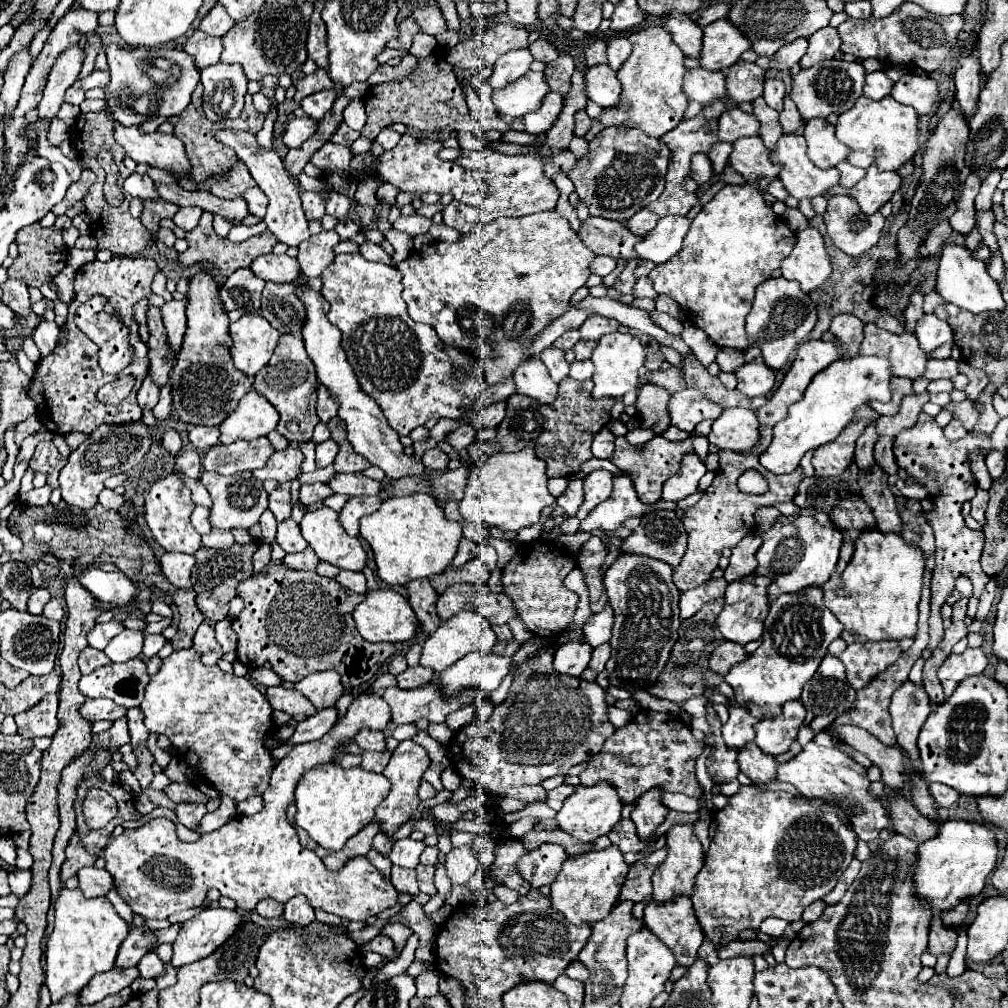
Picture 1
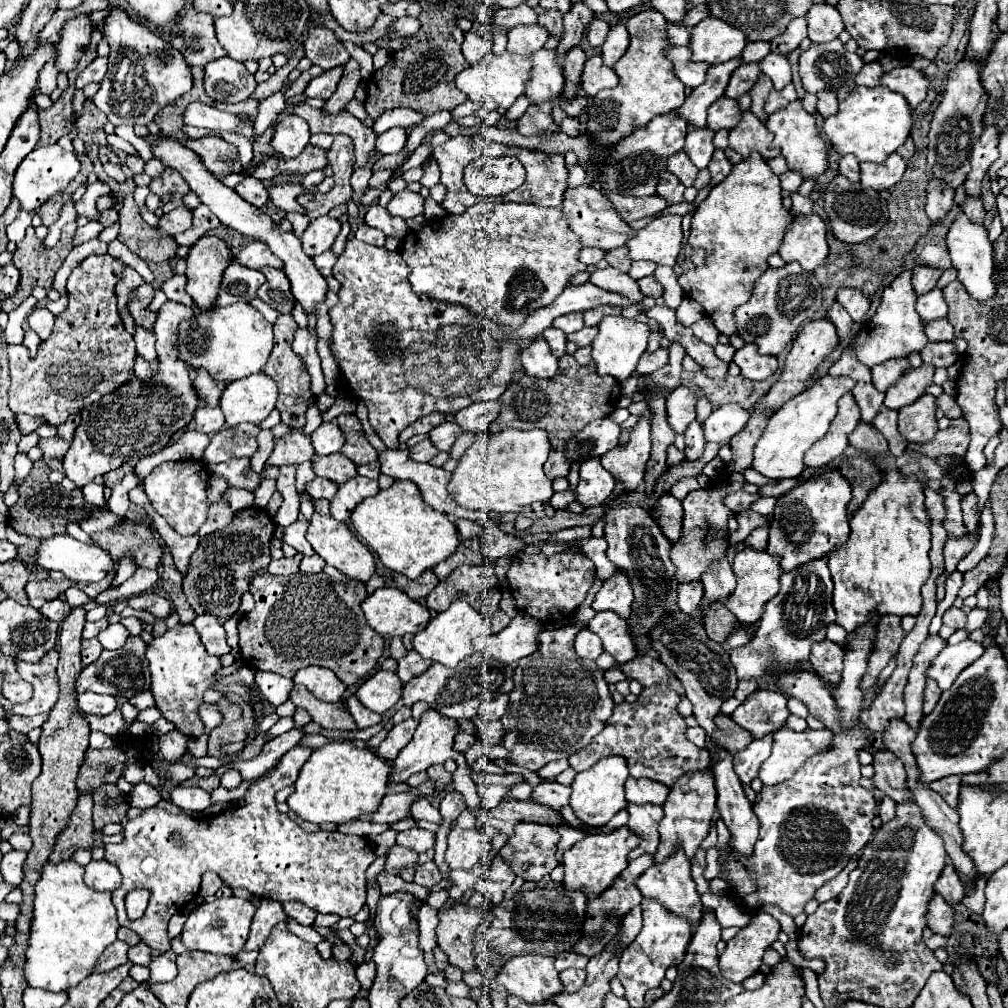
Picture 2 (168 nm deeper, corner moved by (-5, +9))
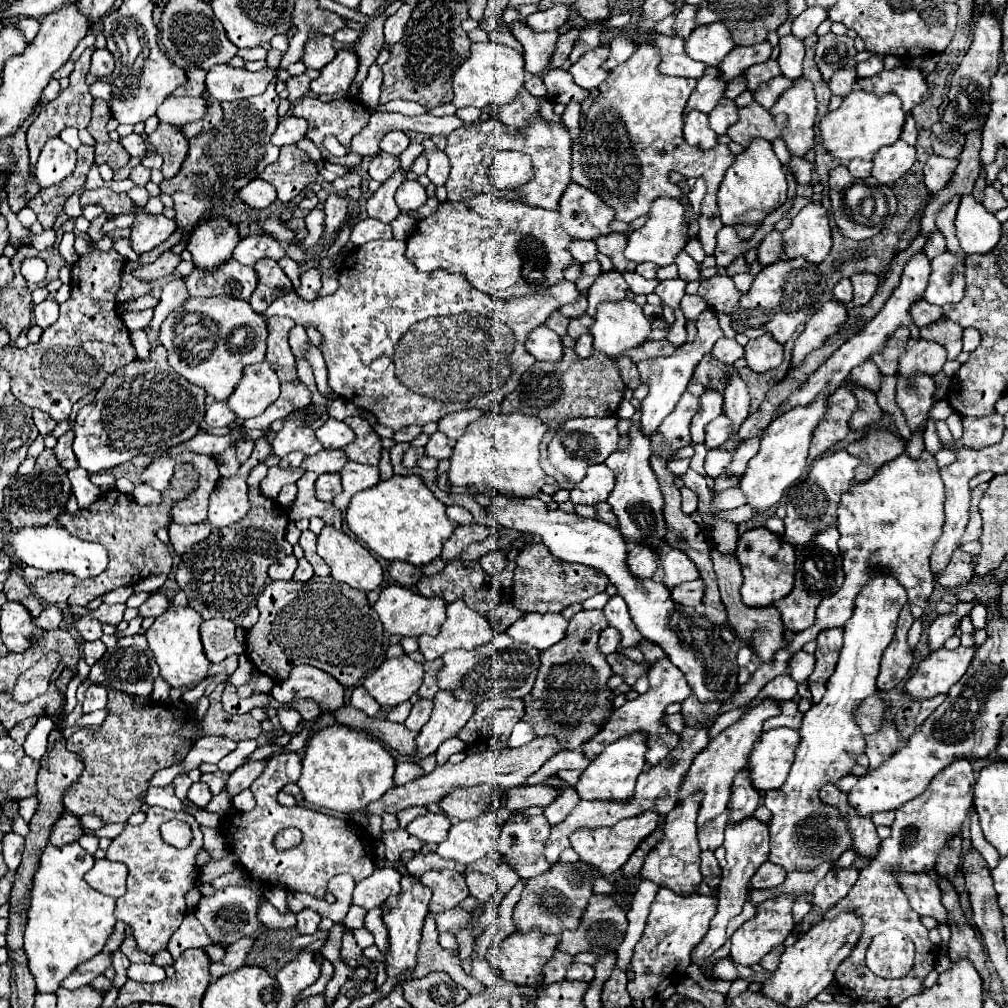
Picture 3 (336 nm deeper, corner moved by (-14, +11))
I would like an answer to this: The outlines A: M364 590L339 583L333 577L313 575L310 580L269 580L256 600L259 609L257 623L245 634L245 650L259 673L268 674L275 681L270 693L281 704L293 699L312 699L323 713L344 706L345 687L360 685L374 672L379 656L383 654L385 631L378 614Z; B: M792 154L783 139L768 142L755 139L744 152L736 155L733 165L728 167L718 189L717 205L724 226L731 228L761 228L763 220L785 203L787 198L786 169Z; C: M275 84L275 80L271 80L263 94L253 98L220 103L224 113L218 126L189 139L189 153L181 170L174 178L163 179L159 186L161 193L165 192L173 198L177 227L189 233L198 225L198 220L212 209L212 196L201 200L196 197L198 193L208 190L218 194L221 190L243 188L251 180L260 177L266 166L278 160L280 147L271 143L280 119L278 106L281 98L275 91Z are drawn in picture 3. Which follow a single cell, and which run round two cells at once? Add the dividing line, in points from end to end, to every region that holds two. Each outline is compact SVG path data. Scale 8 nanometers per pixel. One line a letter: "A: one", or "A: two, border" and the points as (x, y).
A: two, border (275, 683), (285, 679), (297, 665), (308, 663), (330, 673), (344, 687)
B: two, border (772, 142), (771, 146), (775, 156), (785, 169)
C: one

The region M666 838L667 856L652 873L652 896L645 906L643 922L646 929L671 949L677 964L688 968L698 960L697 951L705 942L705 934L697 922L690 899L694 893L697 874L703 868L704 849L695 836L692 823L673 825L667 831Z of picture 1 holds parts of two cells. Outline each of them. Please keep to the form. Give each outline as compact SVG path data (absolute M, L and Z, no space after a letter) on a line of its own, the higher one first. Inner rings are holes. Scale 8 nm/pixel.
M675 824L666 833L667 856L665 861L658 865L651 876L652 898L657 902L665 903L675 897L692 897L695 889L695 880L704 864L704 849L694 832L694 824Z
M651 897L650 902L644 909L643 922L646 929L649 929L651 933L654 933L662 943L665 943L671 949L677 964L688 968L698 960L697 951L705 942L705 934L697 922L690 897L675 897L665 903L657 902L656 899Z

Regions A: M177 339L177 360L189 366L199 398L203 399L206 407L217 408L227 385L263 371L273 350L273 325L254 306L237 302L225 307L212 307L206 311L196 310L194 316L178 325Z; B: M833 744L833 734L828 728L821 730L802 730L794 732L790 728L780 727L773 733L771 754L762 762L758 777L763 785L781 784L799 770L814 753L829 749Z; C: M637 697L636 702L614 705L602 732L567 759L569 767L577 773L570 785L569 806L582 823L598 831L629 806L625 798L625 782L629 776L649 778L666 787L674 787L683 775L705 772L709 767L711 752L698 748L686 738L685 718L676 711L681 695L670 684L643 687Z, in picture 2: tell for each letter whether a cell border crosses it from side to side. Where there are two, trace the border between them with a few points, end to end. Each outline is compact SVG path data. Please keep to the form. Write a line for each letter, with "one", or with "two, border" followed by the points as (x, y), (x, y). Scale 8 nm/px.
A: two, border (190, 370), (203, 369), (213, 379), (226, 385)
B: one
C: two, border (577, 773), (588, 769), (601, 757), (616, 754), (625, 758), (629, 775)

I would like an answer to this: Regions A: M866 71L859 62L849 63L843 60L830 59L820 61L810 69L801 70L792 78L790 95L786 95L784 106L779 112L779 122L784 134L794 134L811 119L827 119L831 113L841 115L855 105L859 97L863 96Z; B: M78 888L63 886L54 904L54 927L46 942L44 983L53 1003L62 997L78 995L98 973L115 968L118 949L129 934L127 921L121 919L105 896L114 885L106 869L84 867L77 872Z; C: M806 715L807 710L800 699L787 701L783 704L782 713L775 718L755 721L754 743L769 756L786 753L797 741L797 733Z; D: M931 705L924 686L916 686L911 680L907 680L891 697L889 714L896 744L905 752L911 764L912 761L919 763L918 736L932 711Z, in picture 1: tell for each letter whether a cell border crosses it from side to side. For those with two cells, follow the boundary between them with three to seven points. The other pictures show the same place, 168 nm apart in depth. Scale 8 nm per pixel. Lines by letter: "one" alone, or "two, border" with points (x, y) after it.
A: two, border (790, 95), (797, 112), (806, 121)
B: two, border (78, 888), (84, 896), (104, 896)
C: one
D: one

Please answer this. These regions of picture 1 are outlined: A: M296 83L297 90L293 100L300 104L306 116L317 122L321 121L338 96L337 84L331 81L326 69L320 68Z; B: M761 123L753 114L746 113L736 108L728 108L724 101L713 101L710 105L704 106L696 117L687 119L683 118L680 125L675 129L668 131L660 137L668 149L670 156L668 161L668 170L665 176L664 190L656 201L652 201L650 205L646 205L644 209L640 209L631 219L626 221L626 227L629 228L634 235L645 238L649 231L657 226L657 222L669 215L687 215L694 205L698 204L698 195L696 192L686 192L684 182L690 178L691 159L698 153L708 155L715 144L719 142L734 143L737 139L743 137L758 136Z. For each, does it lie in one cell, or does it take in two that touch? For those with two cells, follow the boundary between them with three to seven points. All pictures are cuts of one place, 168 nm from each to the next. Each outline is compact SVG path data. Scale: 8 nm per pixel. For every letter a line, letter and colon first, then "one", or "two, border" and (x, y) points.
A: two, border (336, 88), (313, 92), (305, 96), (300, 103)
B: two, border (728, 108), (718, 118), (717, 122), (717, 135), (720, 141)

